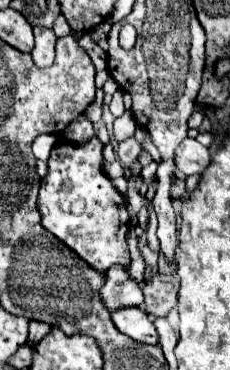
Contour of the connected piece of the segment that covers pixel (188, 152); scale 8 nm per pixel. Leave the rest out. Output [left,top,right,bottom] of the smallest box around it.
[175,137,211,175]

